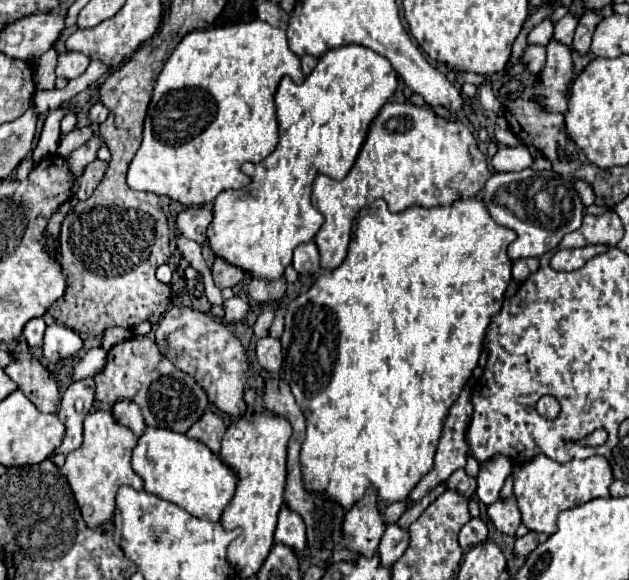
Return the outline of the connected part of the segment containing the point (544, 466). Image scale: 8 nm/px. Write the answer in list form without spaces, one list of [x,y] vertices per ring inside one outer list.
[[[545,454],[515,466],[515,498],[523,516],[523,524],[533,532],[553,534],[557,530],[557,512],[575,508],[593,498],[609,498],[609,486],[613,482],[613,472],[605,456],[589,456],[585,460],[569,460],[559,464]]]

